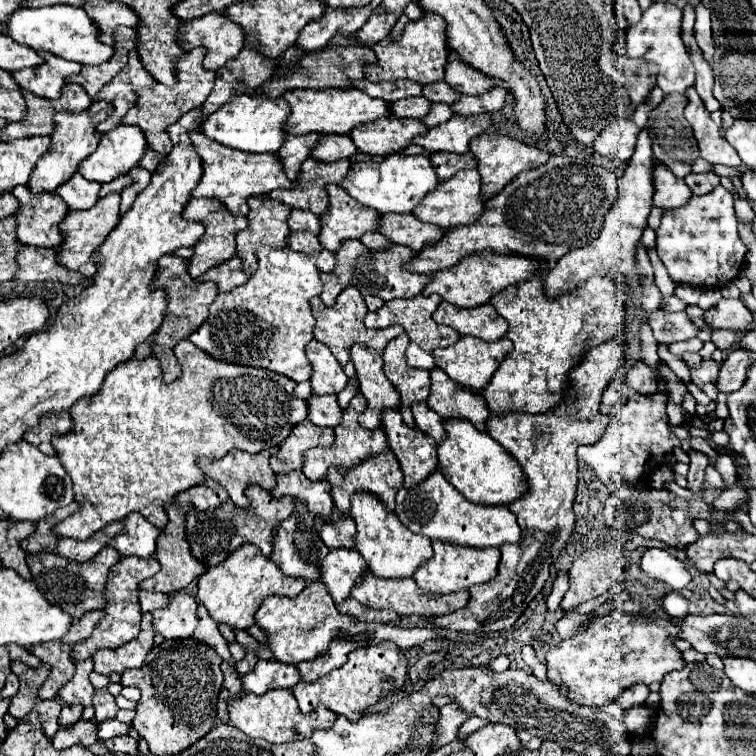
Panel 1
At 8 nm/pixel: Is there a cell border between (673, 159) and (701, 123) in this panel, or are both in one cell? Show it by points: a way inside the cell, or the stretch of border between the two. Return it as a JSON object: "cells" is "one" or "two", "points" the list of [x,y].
{"cells":"two","points":[[685,94],[689,103],[684,109],[684,117],[691,125],[700,156]]}

